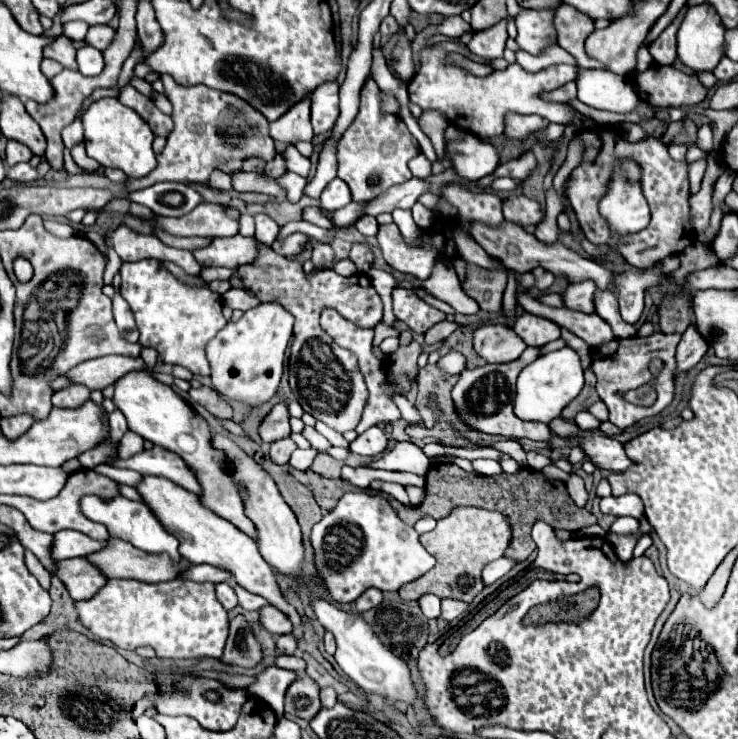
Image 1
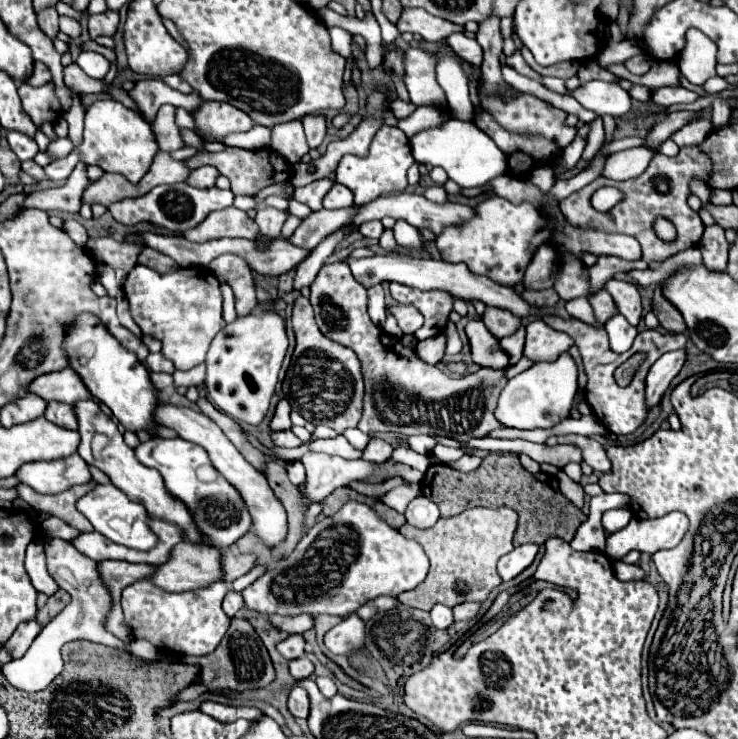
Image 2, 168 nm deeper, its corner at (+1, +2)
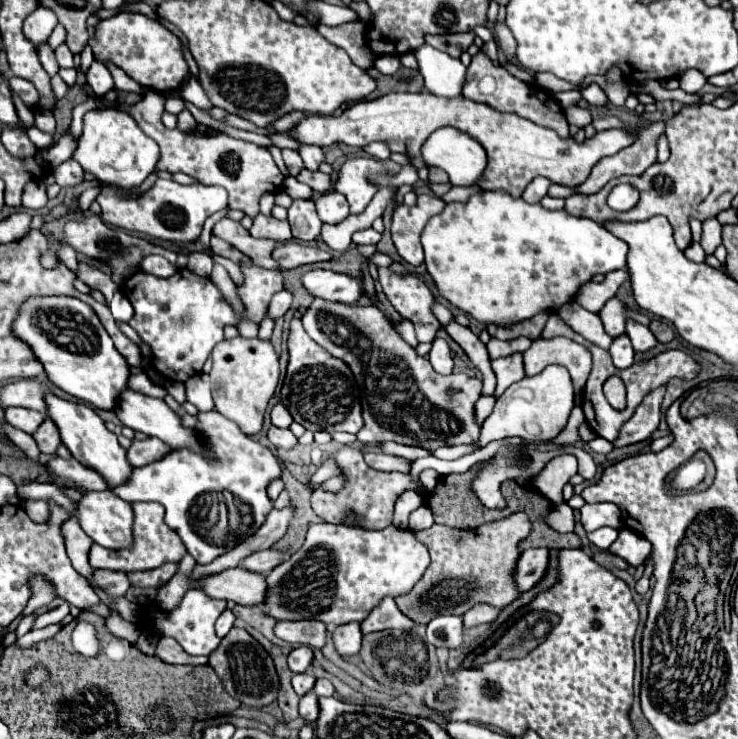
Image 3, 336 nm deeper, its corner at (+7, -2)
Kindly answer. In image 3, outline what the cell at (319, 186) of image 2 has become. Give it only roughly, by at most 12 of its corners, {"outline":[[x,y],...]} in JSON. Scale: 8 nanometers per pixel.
{"outline":[[295,200],[287,220],[293,238],[313,242],[323,222],[313,200]]}

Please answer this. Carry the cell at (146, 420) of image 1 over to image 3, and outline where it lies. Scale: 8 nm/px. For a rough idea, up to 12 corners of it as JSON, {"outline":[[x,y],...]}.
{"outline":[[27,298],[13,322],[63,392],[113,410],[129,366],[93,308]]}

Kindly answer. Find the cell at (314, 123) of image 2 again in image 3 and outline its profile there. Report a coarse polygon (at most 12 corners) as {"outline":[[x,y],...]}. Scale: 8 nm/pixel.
{"outline":[[305,146],[301,154],[305,168],[317,172],[325,162],[325,152],[317,146]]}

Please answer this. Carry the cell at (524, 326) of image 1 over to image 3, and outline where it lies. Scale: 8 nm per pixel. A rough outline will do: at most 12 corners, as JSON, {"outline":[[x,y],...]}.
{"outline":[[537,338],[523,354],[525,374],[565,366],[581,394],[591,354],[569,338]]}

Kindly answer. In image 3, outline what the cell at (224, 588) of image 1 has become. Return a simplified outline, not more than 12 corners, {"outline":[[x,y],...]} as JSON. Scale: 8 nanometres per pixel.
{"outline":[[231,610],[217,618],[215,632],[219,638],[229,634],[235,622]]}

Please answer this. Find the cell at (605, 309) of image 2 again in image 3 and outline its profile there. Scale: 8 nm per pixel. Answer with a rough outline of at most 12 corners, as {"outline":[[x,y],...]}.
{"outline":[[619,298],[599,312],[605,332],[613,338],[625,334],[627,318],[645,326],[643,312],[627,308]]}

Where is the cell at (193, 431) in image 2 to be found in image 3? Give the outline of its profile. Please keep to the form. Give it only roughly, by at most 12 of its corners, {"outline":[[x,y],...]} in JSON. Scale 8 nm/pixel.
{"outline":[[125,388],[115,404],[123,426],[173,450],[203,450],[195,430],[159,398]]}

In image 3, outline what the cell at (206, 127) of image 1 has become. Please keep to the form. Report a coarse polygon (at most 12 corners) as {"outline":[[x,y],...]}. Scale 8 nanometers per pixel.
{"outline":[[189,110],[178,114],[177,128],[193,132],[197,123]]}

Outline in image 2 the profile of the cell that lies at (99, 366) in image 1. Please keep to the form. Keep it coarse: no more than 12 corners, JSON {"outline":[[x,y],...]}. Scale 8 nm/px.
{"outline":[[73,368],[49,372],[29,392],[75,404],[91,392]]}

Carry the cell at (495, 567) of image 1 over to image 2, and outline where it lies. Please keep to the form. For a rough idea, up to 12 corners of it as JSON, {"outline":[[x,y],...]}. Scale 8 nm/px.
{"outline":[[523,544],[499,558],[501,580],[515,578],[533,562],[537,544]]}

